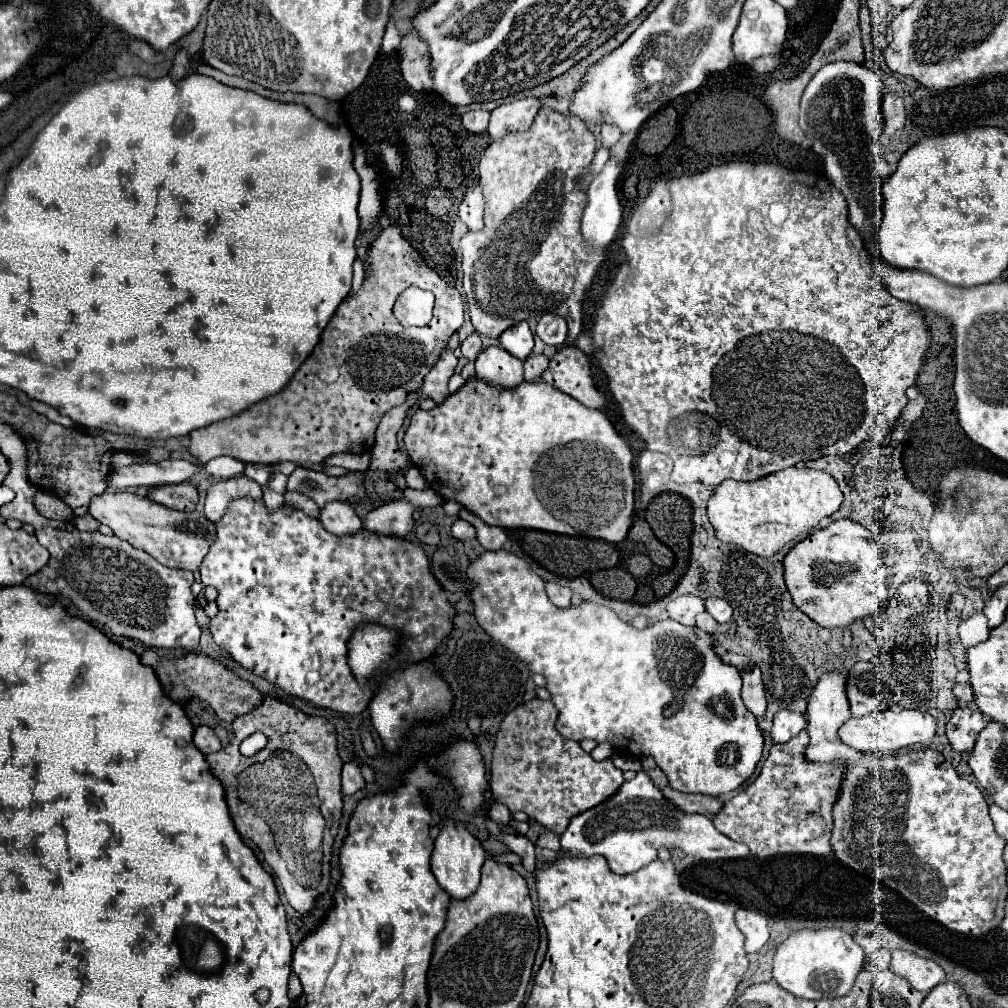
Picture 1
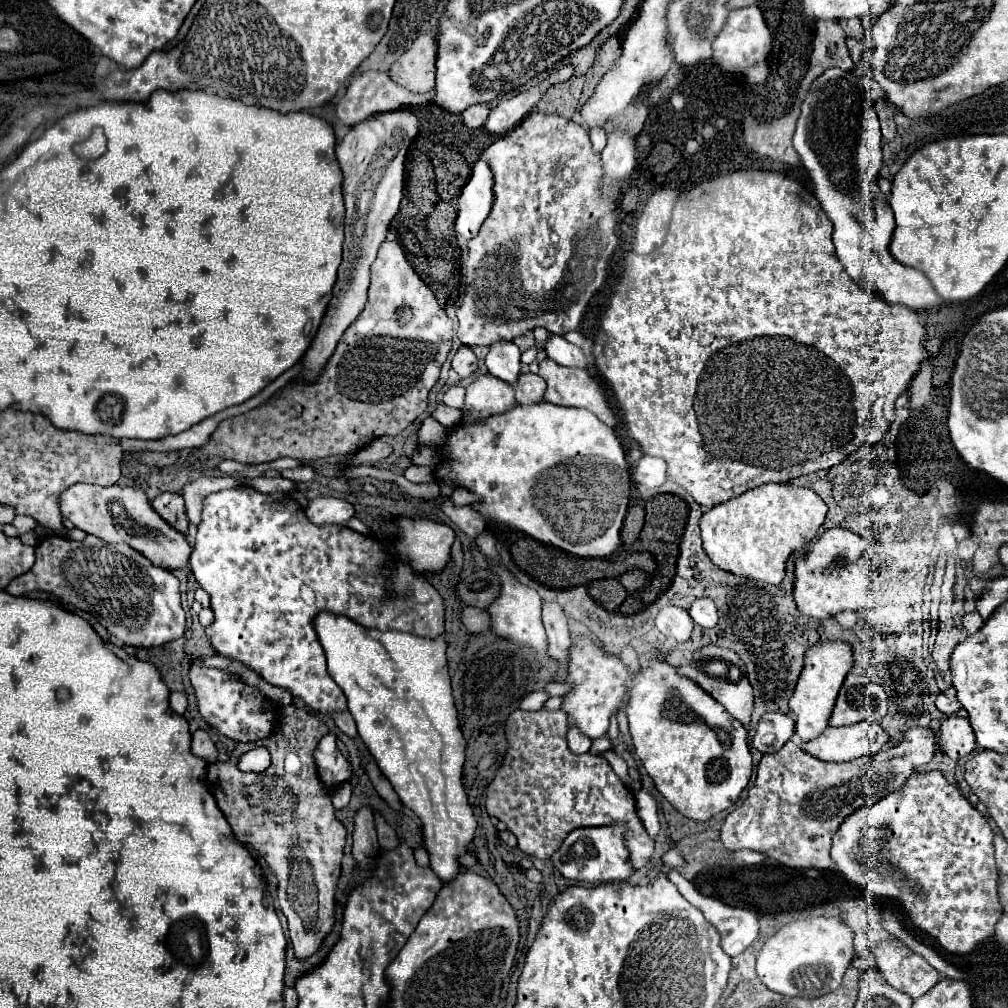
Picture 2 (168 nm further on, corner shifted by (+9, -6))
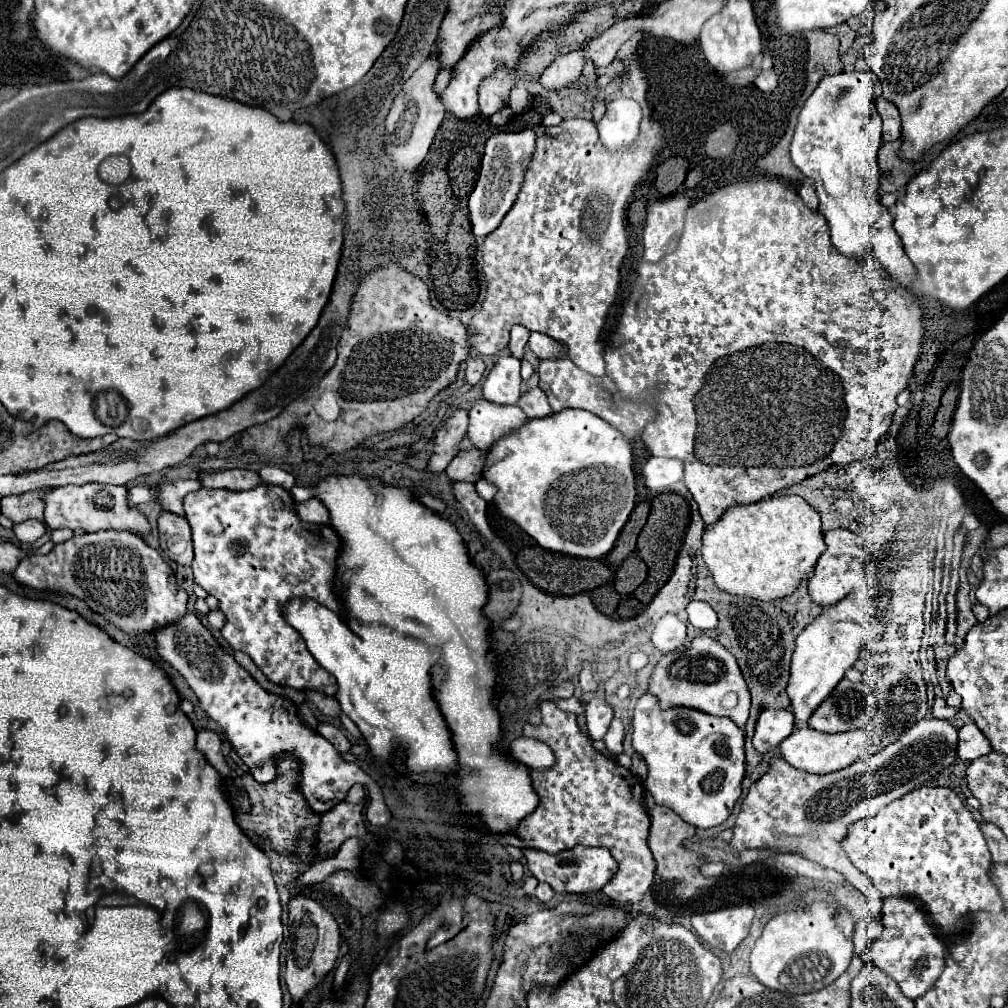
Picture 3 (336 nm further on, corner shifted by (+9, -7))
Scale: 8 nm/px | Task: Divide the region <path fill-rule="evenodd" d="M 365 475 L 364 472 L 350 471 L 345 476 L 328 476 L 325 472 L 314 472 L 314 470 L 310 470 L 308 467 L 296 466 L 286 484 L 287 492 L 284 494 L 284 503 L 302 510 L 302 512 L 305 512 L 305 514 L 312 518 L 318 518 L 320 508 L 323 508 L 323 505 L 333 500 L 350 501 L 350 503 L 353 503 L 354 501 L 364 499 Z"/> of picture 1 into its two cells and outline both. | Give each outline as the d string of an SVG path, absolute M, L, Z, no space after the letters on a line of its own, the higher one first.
M296 466L288 478L286 489L304 494L317 503L320 509L333 500L353 503L364 499L365 475L364 472L350 471L345 476L328 476L325 472Z
M285 492L284 503L294 506L294 508L298 508L298 510L302 510L302 512L305 512L305 514L308 514L308 516L312 518L318 518L320 514L319 505L299 492Z

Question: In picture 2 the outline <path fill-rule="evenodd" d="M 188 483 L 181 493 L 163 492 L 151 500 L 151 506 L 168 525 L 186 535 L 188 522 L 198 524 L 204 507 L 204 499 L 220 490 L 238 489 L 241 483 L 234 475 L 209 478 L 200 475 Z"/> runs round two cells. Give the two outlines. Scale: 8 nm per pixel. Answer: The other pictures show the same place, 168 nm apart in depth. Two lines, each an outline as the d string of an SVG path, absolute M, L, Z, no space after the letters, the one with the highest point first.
M232 474L215 478L200 476L201 478L196 476L181 491L181 496L185 501L186 516L189 522L193 522L196 525L201 521L204 499L208 498L209 494L241 487L239 479Z
M160 493L151 500L151 506L168 525L172 525L179 533L186 535L189 532L189 520L181 493Z

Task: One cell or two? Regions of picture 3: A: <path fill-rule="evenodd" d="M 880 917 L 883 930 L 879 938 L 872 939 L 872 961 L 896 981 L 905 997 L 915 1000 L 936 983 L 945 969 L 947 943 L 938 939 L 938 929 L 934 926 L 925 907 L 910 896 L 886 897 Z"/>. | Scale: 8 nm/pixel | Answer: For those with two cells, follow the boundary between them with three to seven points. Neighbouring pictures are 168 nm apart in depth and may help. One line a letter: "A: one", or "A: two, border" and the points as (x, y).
A: one

